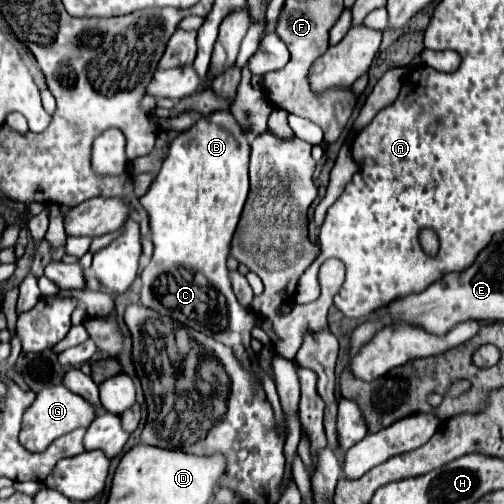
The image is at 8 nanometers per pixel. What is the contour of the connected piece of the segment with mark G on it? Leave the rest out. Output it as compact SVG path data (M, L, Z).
M62 384L52 386L48 390L38 392L34 404L26 410L22 420L22 430L20 430L20 444L30 452L42 452L58 436L64 436L76 428L88 428L96 416L98 412L88 400L84 400L82 396L76 396L74 392L68 392Z

